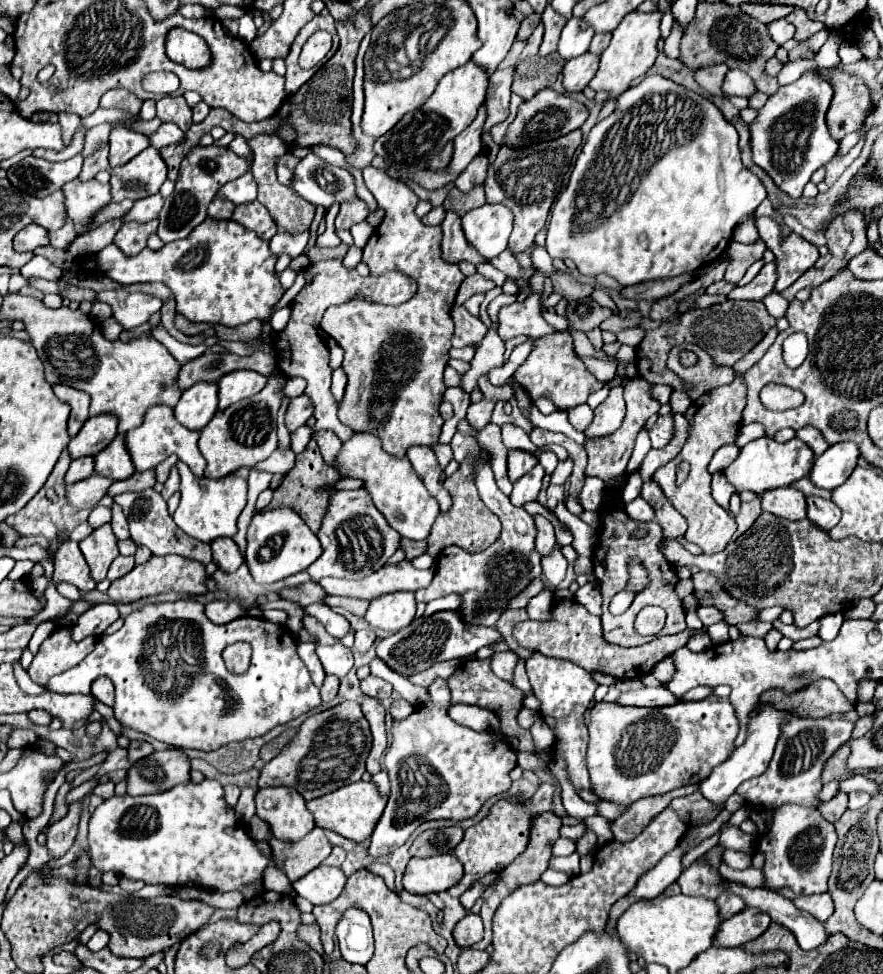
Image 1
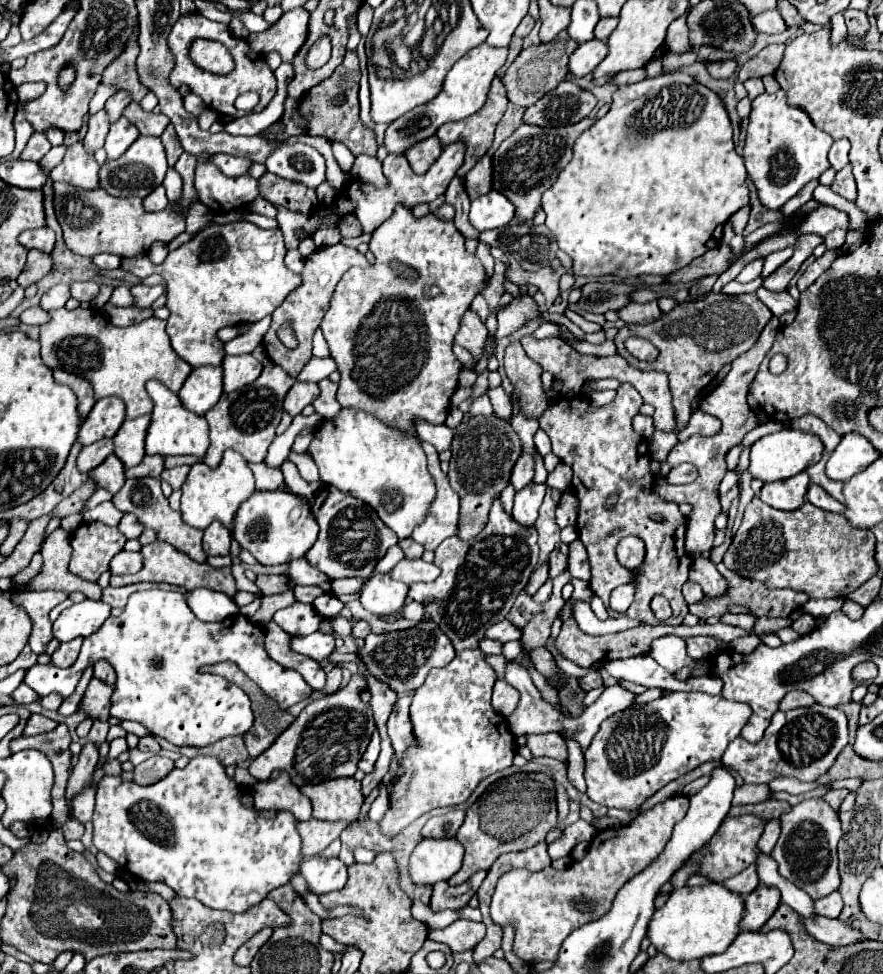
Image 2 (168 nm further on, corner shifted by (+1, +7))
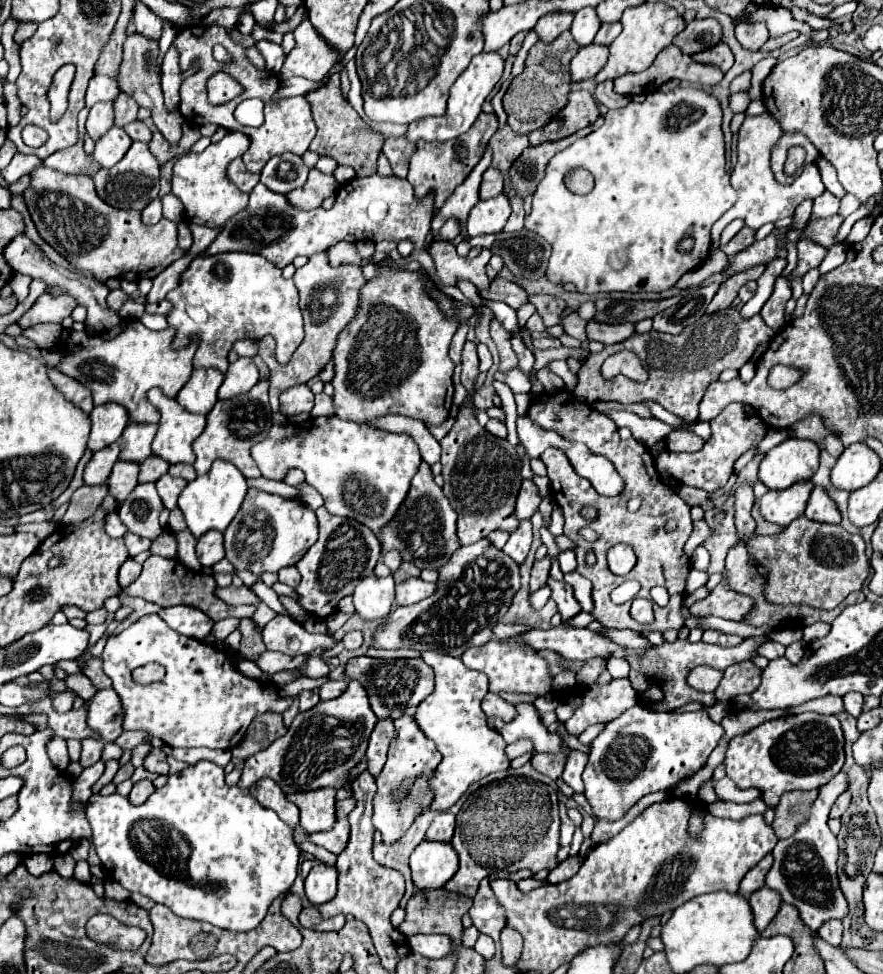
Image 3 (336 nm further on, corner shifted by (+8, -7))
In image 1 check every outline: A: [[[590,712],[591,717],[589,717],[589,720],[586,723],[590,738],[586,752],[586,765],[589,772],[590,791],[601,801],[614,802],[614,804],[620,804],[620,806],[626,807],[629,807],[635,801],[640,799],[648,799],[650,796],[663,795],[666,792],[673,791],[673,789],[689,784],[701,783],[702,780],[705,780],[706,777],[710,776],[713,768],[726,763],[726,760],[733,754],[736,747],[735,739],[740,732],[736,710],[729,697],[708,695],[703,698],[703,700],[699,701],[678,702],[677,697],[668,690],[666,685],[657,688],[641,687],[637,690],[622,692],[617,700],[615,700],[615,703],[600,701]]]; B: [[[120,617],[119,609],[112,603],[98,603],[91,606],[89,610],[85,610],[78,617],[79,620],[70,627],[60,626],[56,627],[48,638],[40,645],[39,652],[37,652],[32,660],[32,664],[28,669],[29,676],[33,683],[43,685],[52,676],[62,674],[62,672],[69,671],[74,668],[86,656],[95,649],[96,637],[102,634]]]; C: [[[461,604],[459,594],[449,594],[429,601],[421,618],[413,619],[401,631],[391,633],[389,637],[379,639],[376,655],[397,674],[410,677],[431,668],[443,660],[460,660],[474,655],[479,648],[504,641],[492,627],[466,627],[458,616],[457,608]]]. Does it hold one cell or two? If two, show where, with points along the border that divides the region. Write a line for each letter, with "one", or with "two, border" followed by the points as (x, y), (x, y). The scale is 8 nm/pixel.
A: two, border (677, 702), (660, 707), (622, 706), (615, 703)
B: two, border (70, 627), (69, 637), (71, 639), (81, 640), (88, 636), (95, 637)
C: two, border (455, 611), (450, 609), (441, 610), (422, 617)

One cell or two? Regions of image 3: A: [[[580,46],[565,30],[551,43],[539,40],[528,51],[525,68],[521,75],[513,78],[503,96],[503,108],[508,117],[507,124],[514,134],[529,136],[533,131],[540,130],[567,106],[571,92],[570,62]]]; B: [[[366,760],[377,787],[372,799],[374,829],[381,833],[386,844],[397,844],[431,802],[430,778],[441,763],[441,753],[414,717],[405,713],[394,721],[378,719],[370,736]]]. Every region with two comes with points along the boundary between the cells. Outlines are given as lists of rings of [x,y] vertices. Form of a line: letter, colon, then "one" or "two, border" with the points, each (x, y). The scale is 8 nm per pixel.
A: one
B: two, border (393, 721), (395, 734), (389, 743), (382, 769), (375, 777)

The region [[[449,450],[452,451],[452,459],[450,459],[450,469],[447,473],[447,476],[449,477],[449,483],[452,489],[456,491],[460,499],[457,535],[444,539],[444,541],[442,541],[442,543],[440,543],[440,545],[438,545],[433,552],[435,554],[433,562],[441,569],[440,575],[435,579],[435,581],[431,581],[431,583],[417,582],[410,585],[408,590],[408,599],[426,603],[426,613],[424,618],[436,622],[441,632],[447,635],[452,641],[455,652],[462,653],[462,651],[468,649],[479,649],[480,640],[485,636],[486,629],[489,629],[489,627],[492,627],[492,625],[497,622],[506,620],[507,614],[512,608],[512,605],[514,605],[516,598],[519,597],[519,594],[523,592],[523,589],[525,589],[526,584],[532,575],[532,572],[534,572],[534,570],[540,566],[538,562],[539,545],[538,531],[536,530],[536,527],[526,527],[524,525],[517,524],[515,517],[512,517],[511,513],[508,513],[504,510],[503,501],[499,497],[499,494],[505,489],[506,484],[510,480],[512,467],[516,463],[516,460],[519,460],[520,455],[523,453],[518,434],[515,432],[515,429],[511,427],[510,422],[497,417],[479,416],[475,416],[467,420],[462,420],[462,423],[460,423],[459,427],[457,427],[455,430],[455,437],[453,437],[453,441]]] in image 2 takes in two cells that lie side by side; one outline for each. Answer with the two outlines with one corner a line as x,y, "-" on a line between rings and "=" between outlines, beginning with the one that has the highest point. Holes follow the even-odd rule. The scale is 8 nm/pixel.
475,416
462,420
449,450
452,451
452,459
447,476
460,499
457,536
461,541
470,541
488,524
492,502
505,489
512,467
523,449
510,422
497,417
=
495,497
489,512
488,524
483,531
470,541
461,541
457,535
447,537
433,552
433,560
440,569
440,575
431,583
413,583
409,586
408,599
426,603
425,619
433,620
441,632
447,635
456,653
468,649
479,649
480,640
486,629
497,622
506,620
512,605
525,589
532,572
539,565
538,531
535,526
517,524
515,517
504,510
503,501

